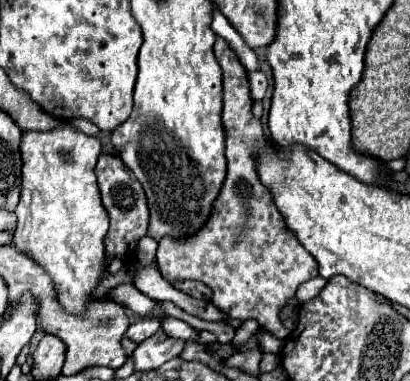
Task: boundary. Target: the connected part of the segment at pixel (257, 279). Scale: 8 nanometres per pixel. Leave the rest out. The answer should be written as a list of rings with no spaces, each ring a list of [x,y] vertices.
[[[216,38],[214,54],[224,70],[224,110],[222,110],[222,122],[226,130],[226,158],[228,158],[228,174],[222,184],[222,190],[214,202],[214,210],[206,222],[206,228],[196,234],[196,238],[188,238],[188,242],[172,242],[172,238],[162,238],[158,242],[156,260],[162,272],[162,278],[170,284],[184,282],[184,280],[198,280],[206,284],[212,290],[212,304],[218,306],[224,314],[236,320],[256,320],[260,328],[270,332],[276,338],[286,338],[290,330],[280,320],[280,310],[286,306],[286,302],[294,296],[296,288],[318,276],[318,266],[312,254],[304,250],[304,246],[298,242],[296,234],[286,230],[284,218],[280,210],[274,206],[272,192],[266,190],[266,186],[260,182],[258,176],[258,154],[262,150],[272,150],[272,142],[266,140],[260,120],[252,116],[252,96],[250,96],[250,84],[248,74],[244,66],[240,64],[236,52],[230,48],[230,44],[224,38]]]

